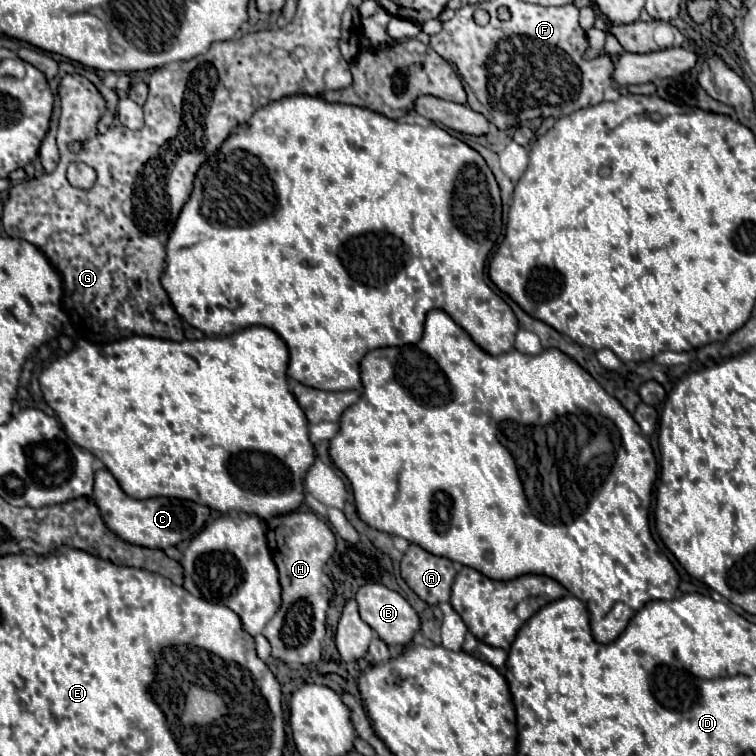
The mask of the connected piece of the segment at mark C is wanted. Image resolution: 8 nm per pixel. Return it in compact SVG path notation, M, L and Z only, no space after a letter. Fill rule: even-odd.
M106 469L98 471L94 477L92 499L96 501L102 513L102 519L112 533L116 533L120 539L132 545L150 547L150 549L166 549L196 537L210 517L210 509L194 501L182 501L182 499L170 499L170 497L152 497L144 501L132 499L120 489L114 475Z

